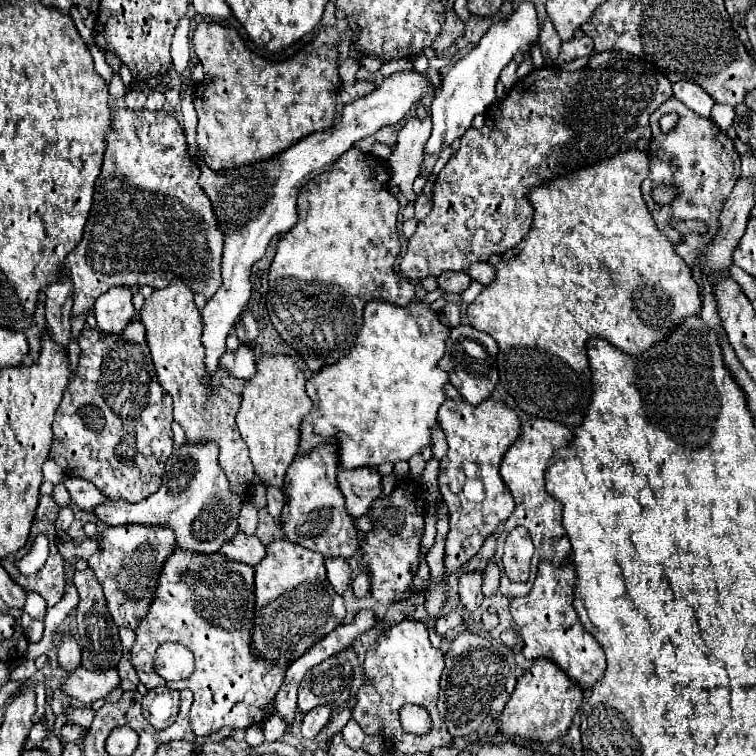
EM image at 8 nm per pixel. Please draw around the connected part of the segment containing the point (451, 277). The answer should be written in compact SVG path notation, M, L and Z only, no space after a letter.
M442 272L438 276L438 288L446 294L462 294L470 284L470 278L464 272Z

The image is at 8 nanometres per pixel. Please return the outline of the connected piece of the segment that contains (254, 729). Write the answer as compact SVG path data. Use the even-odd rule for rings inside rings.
M250 726L244 734L244 740L248 742L248 746L258 746L264 742L264 734L262 734L262 728L260 726Z

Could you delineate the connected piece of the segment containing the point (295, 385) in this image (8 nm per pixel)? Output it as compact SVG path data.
M284 354L262 356L256 360L256 376L244 384L242 408L236 416L238 430L250 448L250 460L266 486L282 488L284 472L298 454L298 428L312 410L312 400L304 390L304 372Z

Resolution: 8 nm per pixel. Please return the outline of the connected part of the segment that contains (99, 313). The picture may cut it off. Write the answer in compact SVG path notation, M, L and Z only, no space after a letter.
M126 286L110 288L94 304L96 324L106 334L122 334L126 324L134 318L136 310L132 306L132 292Z

